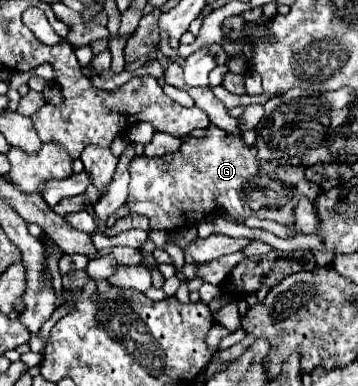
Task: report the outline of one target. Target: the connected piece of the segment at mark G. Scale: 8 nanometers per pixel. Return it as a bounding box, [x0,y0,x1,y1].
[126,124,320,230]

